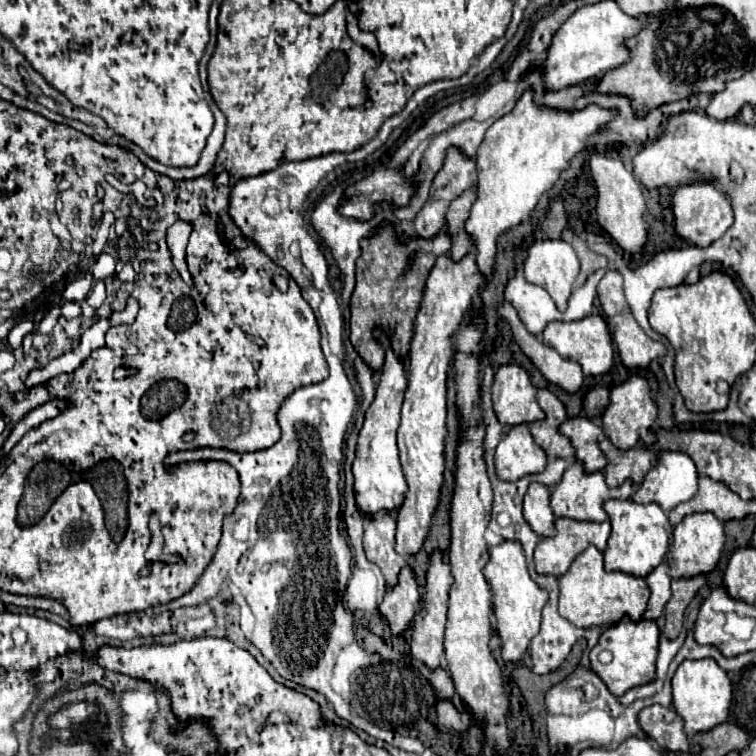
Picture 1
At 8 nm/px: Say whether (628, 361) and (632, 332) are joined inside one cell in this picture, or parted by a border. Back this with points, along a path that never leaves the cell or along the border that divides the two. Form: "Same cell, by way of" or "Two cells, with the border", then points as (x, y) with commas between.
Same cell, by way of (624, 347)

